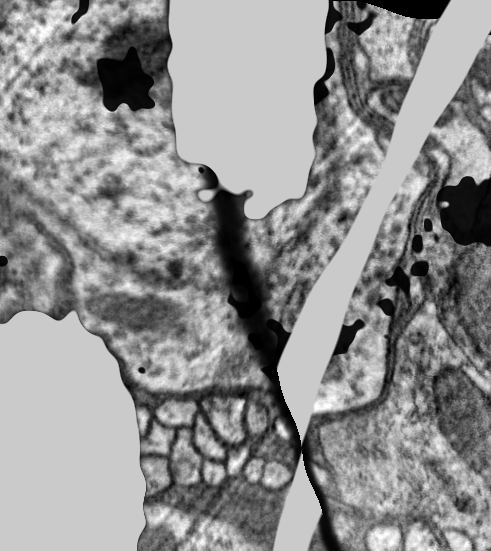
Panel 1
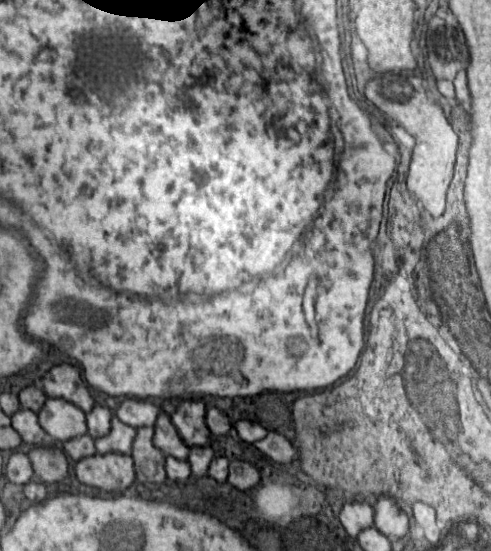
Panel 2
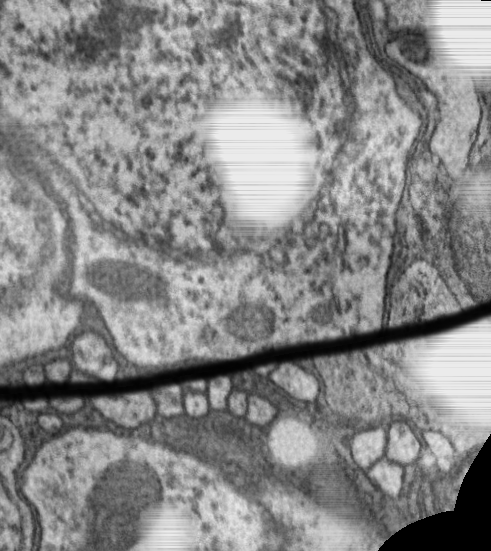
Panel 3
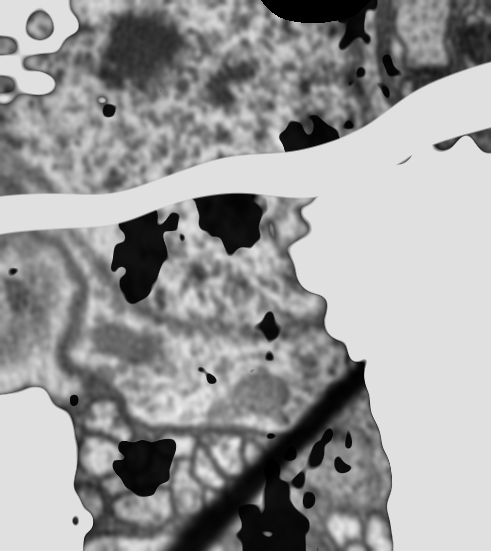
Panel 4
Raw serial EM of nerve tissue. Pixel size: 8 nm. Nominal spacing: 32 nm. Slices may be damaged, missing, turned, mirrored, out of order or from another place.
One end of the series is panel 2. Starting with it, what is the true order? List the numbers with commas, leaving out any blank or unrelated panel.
2, 4, 1, 3

